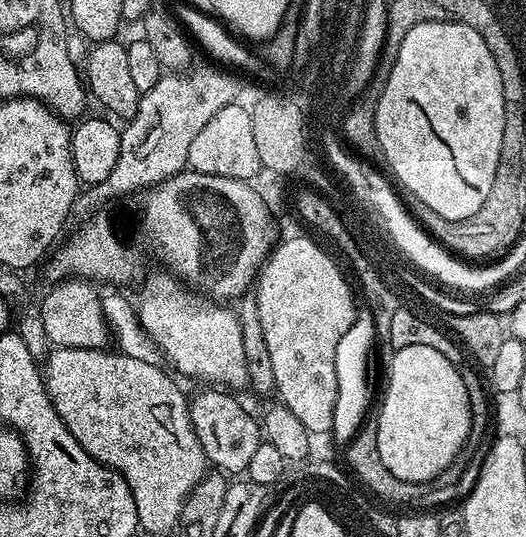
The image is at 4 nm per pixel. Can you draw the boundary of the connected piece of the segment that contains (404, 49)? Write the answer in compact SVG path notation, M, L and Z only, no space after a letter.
M447 18L411 26L384 81L382 92L375 101L375 134L384 163L389 163L393 171L392 179L401 183L404 191L415 194L423 206L435 210L435 214L443 218L471 218L471 214L483 206L491 182L495 182L507 109L503 78L481 37L480 27L472 28Z

